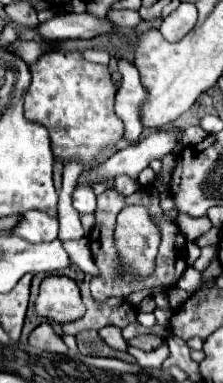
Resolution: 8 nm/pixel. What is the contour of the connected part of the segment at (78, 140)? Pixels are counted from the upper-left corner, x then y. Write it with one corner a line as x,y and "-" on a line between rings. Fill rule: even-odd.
54,48
42,54
42,58
30,66
30,72
32,84
24,96
24,116
48,128
54,156
60,156
64,162
70,158
90,162
104,146
122,138
124,124
114,114
116,88
106,66
84,60
82,52

